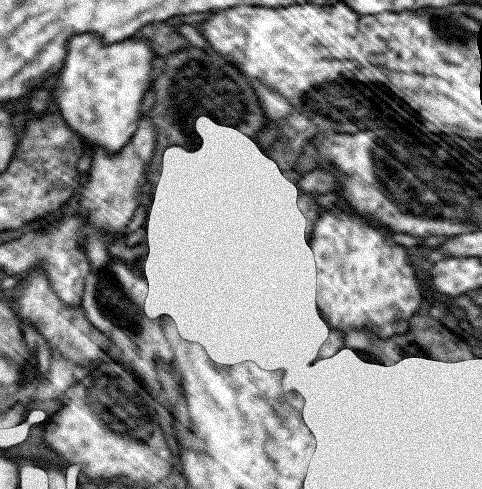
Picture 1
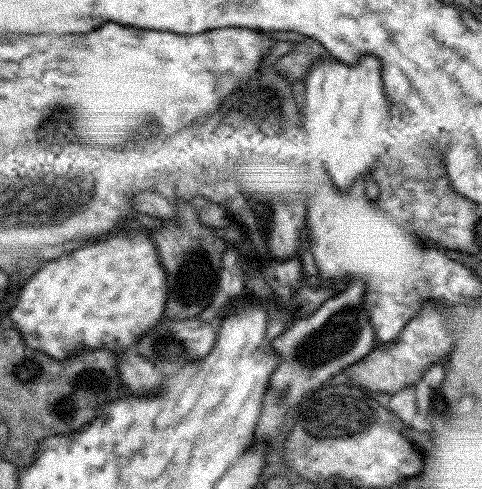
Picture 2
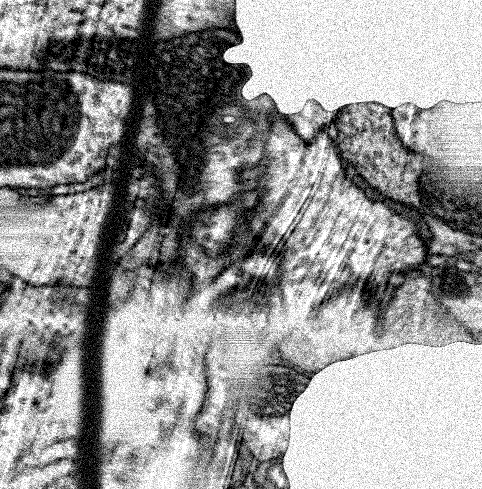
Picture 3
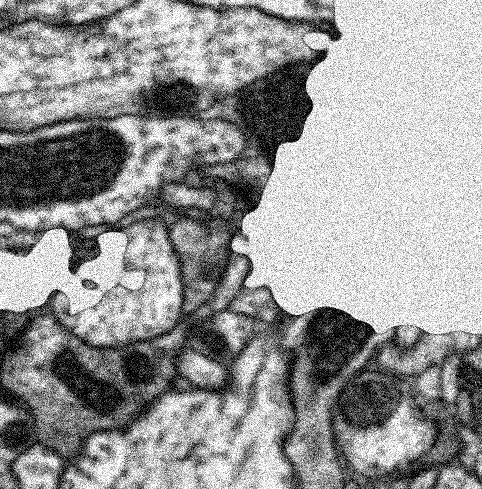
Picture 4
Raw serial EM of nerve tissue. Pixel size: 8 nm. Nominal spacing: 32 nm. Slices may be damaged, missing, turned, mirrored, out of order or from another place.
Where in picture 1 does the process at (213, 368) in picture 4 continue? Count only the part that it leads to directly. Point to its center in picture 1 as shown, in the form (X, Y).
(328, 346)

